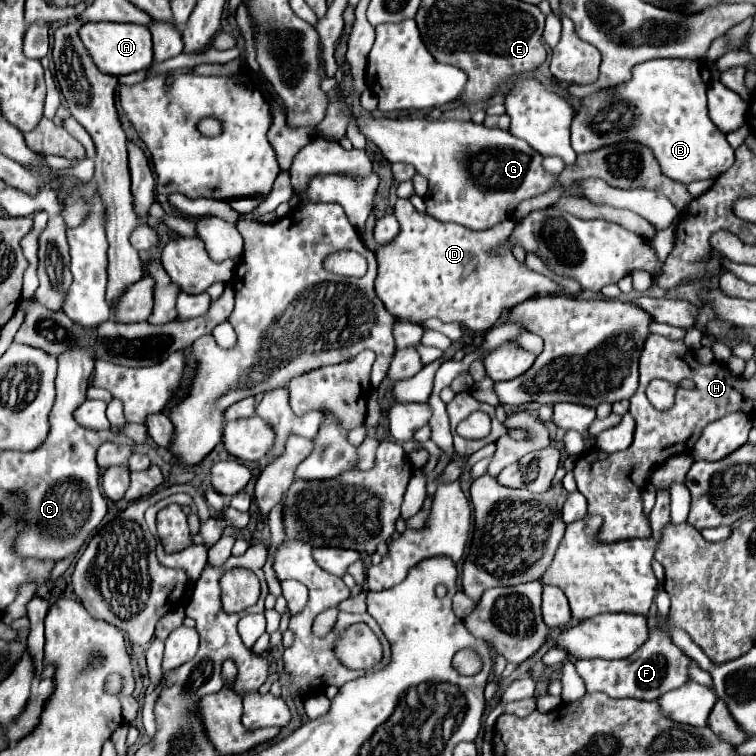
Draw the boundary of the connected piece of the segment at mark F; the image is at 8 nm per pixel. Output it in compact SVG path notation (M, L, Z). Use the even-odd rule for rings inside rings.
M648 617L648 621L654 621L654 625L650 625L650 637L646 639L646 643L630 657L620 659L620 661L606 661L606 659L578 659L576 671L578 675L584 679L586 689L592 691L602 691L608 697L620 699L620 697L634 697L634 699L648 699L648 701L656 701L658 697L662 697L664 693L678 689L682 685L686 685L690 681L688 675L688 667L692 663L692 659L678 649L672 639L658 627L656 617Z

